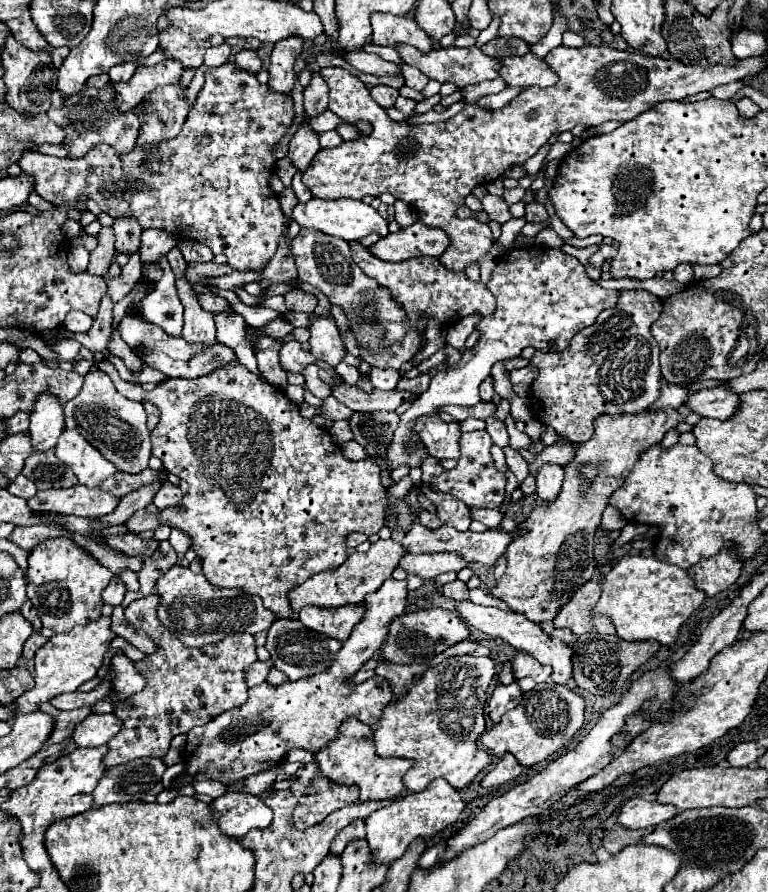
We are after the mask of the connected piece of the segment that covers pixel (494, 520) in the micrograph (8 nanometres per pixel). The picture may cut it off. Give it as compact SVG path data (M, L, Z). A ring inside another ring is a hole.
M470 509L470 515L472 519L484 523L488 529L496 529L500 527L500 521L502 521L502 513L498 509Z

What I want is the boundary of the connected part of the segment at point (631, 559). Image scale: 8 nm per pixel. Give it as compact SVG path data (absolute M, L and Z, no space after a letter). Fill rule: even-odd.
M626 555L604 577L602 595L594 611L608 615L616 625L618 637L626 641L656 639L658 643L666 645L676 641L680 625L702 607L704 599L704 591L694 587L694 579L688 571L664 563L654 555Z

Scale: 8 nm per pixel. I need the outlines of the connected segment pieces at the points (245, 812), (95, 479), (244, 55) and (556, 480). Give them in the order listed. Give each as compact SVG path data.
M224 793L210 803L212 817L222 833L230 837L244 837L250 829L264 829L272 823L272 811L260 797L248 793Z
M64 429L56 443L56 455L62 463L70 465L78 481L86 487L98 487L104 479L112 477L118 469L92 447L78 431Z
M240 49L236 55L234 55L234 63L240 67L240 69L246 69L250 73L256 73L260 71L260 57L256 55L256 51L252 49Z
M546 463L538 469L536 475L536 493L544 499L544 501L552 501L556 499L560 487L562 487L562 479L564 479L564 469L562 465L552 465Z

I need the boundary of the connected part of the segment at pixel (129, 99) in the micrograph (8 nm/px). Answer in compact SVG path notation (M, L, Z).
M166 59L158 65L142 65L134 71L128 83L116 83L116 103L120 103L120 111L128 111L138 105L148 93L156 87L176 85L184 71L184 65L178 59Z

